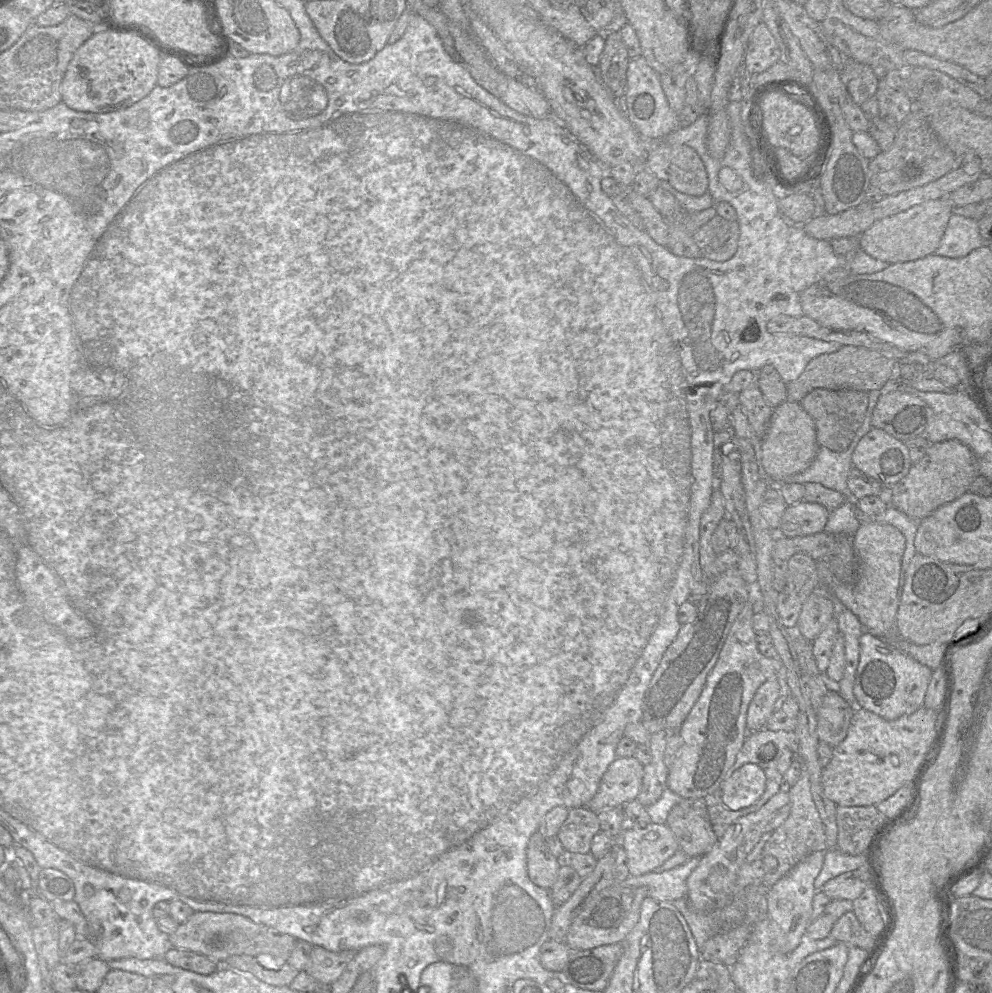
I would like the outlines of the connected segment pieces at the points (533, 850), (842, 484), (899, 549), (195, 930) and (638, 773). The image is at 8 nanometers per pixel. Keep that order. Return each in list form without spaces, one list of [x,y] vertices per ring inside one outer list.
[[[539,831],[528,841],[526,858],[530,880],[538,887],[550,890],[557,879],[560,865],[558,859],[550,853],[545,838]]]
[[[820,446],[814,461],[804,471],[789,478],[786,483],[820,483],[823,486],[838,491],[847,500],[854,500],[849,492],[847,480],[852,465],[852,453],[855,447],[850,447],[843,452],[835,452]]]
[[[864,521],[854,534],[853,542],[859,564],[858,577],[854,585],[856,616],[865,631],[886,640],[898,640],[900,638],[896,626],[900,605],[898,588],[906,548],[905,536],[892,525]]]
[[[194,912],[177,930],[169,935],[172,947],[200,953],[214,961],[225,961],[232,955],[269,954],[287,960],[297,939],[273,927],[257,924],[249,918],[234,913]]]
[[[633,756],[617,757],[601,778],[594,797],[586,805],[595,813],[602,810],[623,807],[636,799],[644,774],[644,766]]]

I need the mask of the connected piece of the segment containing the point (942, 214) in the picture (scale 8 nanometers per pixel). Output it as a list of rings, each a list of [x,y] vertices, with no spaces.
[[[948,197],[930,200],[876,221],[860,234],[860,249],[889,264],[914,261],[934,254],[947,227],[953,203]]]

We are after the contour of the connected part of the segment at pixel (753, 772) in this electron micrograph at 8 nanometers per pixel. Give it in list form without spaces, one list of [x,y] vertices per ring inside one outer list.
[[[744,764],[718,787],[723,807],[730,810],[745,810],[757,801],[766,787],[764,771],[756,764]]]

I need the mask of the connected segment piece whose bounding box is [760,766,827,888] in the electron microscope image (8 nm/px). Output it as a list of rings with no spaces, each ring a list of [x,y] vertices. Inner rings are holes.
[[[804,766],[797,783],[788,788],[788,794],[791,804],[790,813],[787,819],[771,833],[763,848],[762,856],[773,856],[778,862],[777,869],[761,879],[760,883],[765,888],[774,885],[811,853],[827,850],[824,827],[811,795],[809,774]]]

